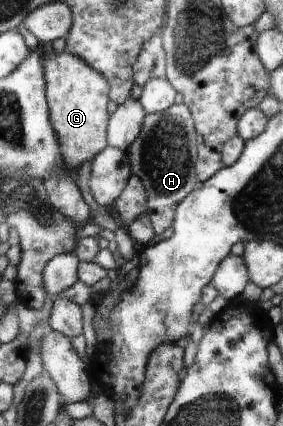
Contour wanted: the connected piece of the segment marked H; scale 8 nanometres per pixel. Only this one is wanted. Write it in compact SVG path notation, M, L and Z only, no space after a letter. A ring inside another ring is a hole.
M173 104L166 111L146 114L142 130L126 151L131 173L138 177L147 191L147 213L155 233L162 233L174 225L175 211L192 191L198 190L201 183L196 180L195 164L197 159L196 133L190 111L183 105Z

